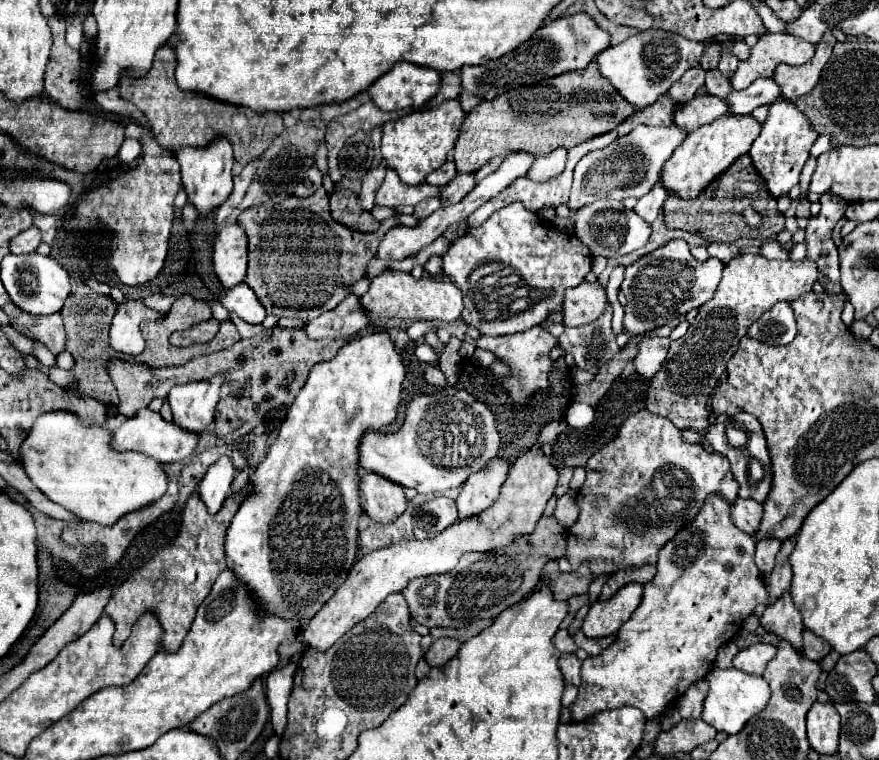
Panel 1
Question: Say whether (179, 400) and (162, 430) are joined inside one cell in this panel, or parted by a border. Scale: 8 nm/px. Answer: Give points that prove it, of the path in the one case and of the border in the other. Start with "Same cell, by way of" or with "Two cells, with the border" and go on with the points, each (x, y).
Two cells, with the border (173, 422), (179, 428), (181, 428), (181, 430), (189, 431), (193, 434), (201, 434)

